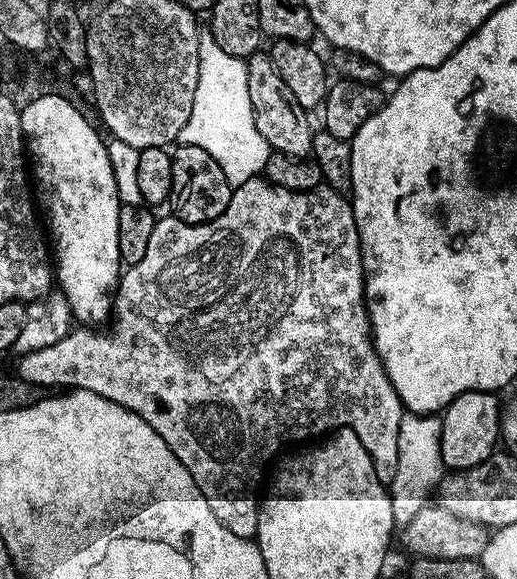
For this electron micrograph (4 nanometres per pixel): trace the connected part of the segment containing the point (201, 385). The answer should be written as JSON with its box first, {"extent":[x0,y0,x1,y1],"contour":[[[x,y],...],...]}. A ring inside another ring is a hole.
{"extent":[16,178,404,540],"contour":[[[255,178],[255,179],[253,179],[253,180],[249,180],[249,181],[248,181],[248,182],[244,182],[244,183],[243,183],[243,184],[240,184],[240,185],[237,185],[237,187],[235,187],[235,188],[234,188],[234,189],[233,189],[233,191],[231,191],[231,194],[230,194],[230,201],[229,201],[229,202],[228,202],[228,206],[227,206],[227,207],[226,207],[226,209],[225,209],[225,210],[224,210],[224,214],[220,214],[220,218],[216,218],[216,219],[215,219],[215,220],[210,220],[210,221],[208,221],[208,223],[206,223],[206,224],[184,224],[184,223],[182,223],[182,221],[181,221],[181,220],[179,220],[179,219],[178,219],[178,217],[177,217],[177,216],[175,216],[175,215],[173,215],[173,214],[167,214],[167,216],[166,216],[166,217],[164,217],[164,218],[163,218],[163,220],[162,220],[162,217],[161,217],[161,219],[159,219],[159,220],[158,220],[158,221],[157,221],[157,223],[155,223],[155,226],[154,226],[154,229],[153,229],[153,230],[152,230],[152,239],[151,239],[151,240],[149,240],[149,241],[148,241],[148,251],[146,251],[146,253],[144,253],[144,258],[140,258],[140,262],[136,262],[136,263],[135,263],[135,264],[132,264],[132,265],[129,265],[129,267],[127,267],[127,268],[126,268],[126,269],[125,269],[125,271],[123,271],[123,272],[122,272],[122,273],[121,273],[121,276],[120,276],[120,279],[119,279],[119,281],[118,281],[118,286],[117,286],[117,289],[116,289],[116,291],[115,291],[115,293],[114,293],[114,306],[113,306],[113,309],[112,309],[112,316],[113,316],[113,319],[114,319],[114,321],[113,321],[113,323],[111,323],[111,324],[110,324],[110,325],[109,325],[109,328],[110,328],[110,327],[111,327],[111,328],[110,328],[110,332],[102,332],[102,331],[106,331],[106,330],[99,330],[99,329],[98,329],[98,328],[97,328],[97,327],[94,327],[94,326],[78,326],[78,327],[75,327],[75,328],[74,328],[74,329],[73,329],[73,330],[71,330],[71,331],[70,331],[70,332],[69,332],[69,333],[68,333],[68,335],[66,335],[66,336],[65,336],[65,337],[64,337],[64,338],[60,338],[60,342],[56,342],[56,343],[55,343],[55,344],[53,344],[53,345],[52,345],[52,346],[44,346],[44,350],[32,350],[32,351],[31,351],[31,352],[23,352],[23,353],[21,353],[21,355],[19,355],[19,356],[18,356],[18,357],[17,357],[17,359],[18,359],[18,368],[16,368],[16,375],[18,375],[18,377],[20,377],[20,379],[22,379],[22,380],[27,380],[27,381],[28,381],[28,382],[32,382],[32,383],[33,383],[33,384],[40,384],[40,385],[42,385],[42,387],[43,387],[43,389],[46,389],[46,390],[73,390],[73,389],[75,389],[75,388],[79,388],[79,389],[80,389],[80,390],[88,390],[88,391],[89,391],[89,392],[91,392],[91,393],[92,393],[92,394],[100,394],[100,395],[101,395],[101,396],[103,396],[103,397],[104,397],[104,398],[108,398],[108,399],[109,399],[109,400],[111,400],[111,401],[112,401],[112,402],[116,402],[116,403],[117,403],[117,404],[119,404],[119,405],[120,405],[120,406],[124,406],[124,407],[125,407],[125,408],[127,408],[127,409],[128,409],[128,410],[132,410],[132,414],[136,414],[136,415],[137,415],[137,416],[138,416],[138,417],[139,417],[139,418],[140,418],[140,419],[143,419],[143,420],[144,420],[144,422],[146,422],[146,423],[147,423],[147,424],[148,424],[148,426],[152,426],[152,430],[156,430],[156,434],[160,434],[160,438],[164,438],[164,442],[168,442],[168,450],[172,450],[172,454],[176,454],[176,458],[180,458],[180,462],[184,462],[184,466],[185,466],[185,467],[186,467],[186,469],[187,469],[187,470],[188,470],[188,474],[192,474],[192,478],[193,478],[193,479],[194,479],[194,481],[195,481],[195,482],[196,482],[196,486],[200,486],[200,494],[204,494],[204,498],[208,498],[208,506],[212,506],[212,514],[216,514],[216,518],[220,518],[220,522],[224,522],[224,526],[228,526],[228,530],[232,530],[232,534],[236,534],[236,538],[244,538],[244,539],[245,539],[245,540],[254,540],[254,539],[255,539],[255,537],[257,537],[257,534],[258,534],[258,506],[259,506],[259,503],[260,503],[260,495],[259,495],[259,496],[258,496],[258,483],[260,483],[260,482],[261,482],[261,480],[262,480],[262,471],[264,471],[264,470],[265,470],[265,468],[266,468],[266,463],[268,463],[268,462],[269,462],[269,460],[270,460],[270,459],[272,459],[272,460],[271,460],[271,461],[273,461],[273,460],[274,460],[274,459],[275,459],[275,456],[274,456],[274,451],[276,451],[276,450],[277,450],[277,448],[278,448],[278,447],[280,447],[280,446],[281,446],[281,444],[286,444],[286,443],[288,443],[288,442],[289,442],[289,440],[302,440],[302,441],[298,441],[298,442],[306,442],[306,441],[309,441],[309,440],[306,440],[306,439],[308,439],[308,438],[309,438],[309,436],[318,436],[318,435],[320,435],[320,434],[321,434],[321,432],[323,432],[323,434],[326,434],[326,433],[329,433],[329,432],[330,432],[330,431],[331,431],[331,430],[337,430],[337,429],[339,429],[339,428],[351,428],[351,430],[353,430],[353,432],[354,432],[354,433],[355,433],[355,434],[356,434],[356,438],[360,438],[360,442],[364,442],[364,450],[368,450],[368,454],[369,454],[369,455],[370,455],[370,457],[371,457],[371,458],[372,458],[372,462],[373,462],[373,463],[374,463],[374,469],[375,469],[375,470],[376,470],[376,478],[377,478],[377,479],[378,479],[378,480],[379,480],[379,482],[380,482],[380,483],[382,483],[382,484],[385,484],[385,485],[387,485],[387,486],[388,486],[388,485],[390,485],[390,483],[391,483],[391,482],[392,482],[392,478],[396,478],[396,458],[400,458],[400,442],[399,442],[399,441],[398,441],[398,439],[399,439],[399,438],[400,438],[400,422],[401,422],[401,421],[402,421],[402,417],[403,417],[403,415],[404,415],[404,409],[403,409],[403,406],[402,406],[402,400],[401,400],[401,399],[400,399],[400,397],[399,397],[399,396],[398,396],[398,395],[397,395],[397,394],[396,394],[396,390],[395,390],[395,389],[394,389],[394,387],[393,387],[393,386],[392,386],[392,382],[391,382],[391,381],[390,381],[390,379],[389,379],[389,378],[388,378],[388,374],[387,374],[387,373],[386,373],[386,371],[385,371],[385,370],[384,370],[384,366],[383,366],[383,365],[382,365],[382,363],[381,363],[381,362],[380,362],[380,358],[379,358],[379,357],[378,357],[378,355],[377,355],[377,354],[376,354],[376,350],[375,350],[375,349],[374,349],[374,342],[373,342],[373,339],[372,339],[372,337],[371,337],[371,335],[370,335],[370,316],[369,316],[369,314],[368,314],[368,313],[366,313],[366,287],[365,287],[365,286],[364,286],[364,278],[363,278],[363,277],[362,277],[362,251],[361,251],[361,250],[360,250],[360,234],[359,234],[359,233],[358,233],[358,231],[357,231],[357,230],[356,230],[356,218],[355,218],[355,217],[354,217],[354,205],[353,205],[353,203],[351,203],[351,201],[350,201],[350,200],[349,200],[349,199],[347,199],[347,197],[346,197],[346,196],[345,196],[345,195],[343,195],[343,193],[340,193],[340,192],[334,192],[334,191],[333,191],[333,190],[331,190],[331,188],[327,188],[327,187],[325,187],[325,186],[319,186],[319,187],[317,187],[317,188],[309,188],[309,190],[308,190],[308,191],[306,191],[306,192],[293,192],[293,191],[292,191],[292,190],[288,190],[288,189],[287,189],[287,188],[282,188],[282,187],[280,187],[280,185],[278,185],[278,184],[272,184],[272,183],[270,183],[270,181],[269,181],[269,180],[267,180],[267,179],[265,179],[265,178]]]}

